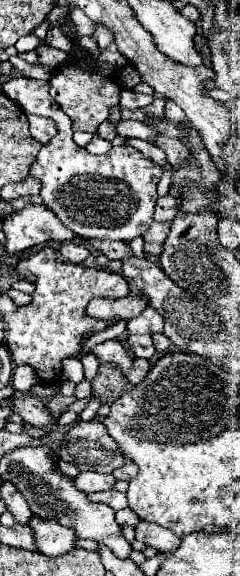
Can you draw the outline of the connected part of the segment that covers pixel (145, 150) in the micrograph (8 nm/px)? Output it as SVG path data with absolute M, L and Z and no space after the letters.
M130 138L128 144L134 146L134 148L138 148L142 154L146 154L146 156L156 164L156 166L160 166L160 168L166 168L166 166L168 166L168 168L170 168L170 174L176 172L176 168L168 162L166 152L164 152L162 148L154 146L154 144L150 144L150 142L144 142L144 140L136 140L136 138Z

